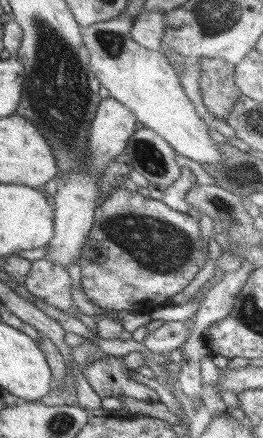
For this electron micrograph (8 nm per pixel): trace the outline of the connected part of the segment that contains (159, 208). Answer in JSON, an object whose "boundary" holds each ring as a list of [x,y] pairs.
{"boundary":[[[119,187],[95,210],[94,222],[80,255],[83,293],[101,309],[147,313],[166,299],[183,291],[208,260],[207,244],[202,238],[198,220],[188,213],[173,210],[161,200],[145,198],[139,192]]]}

